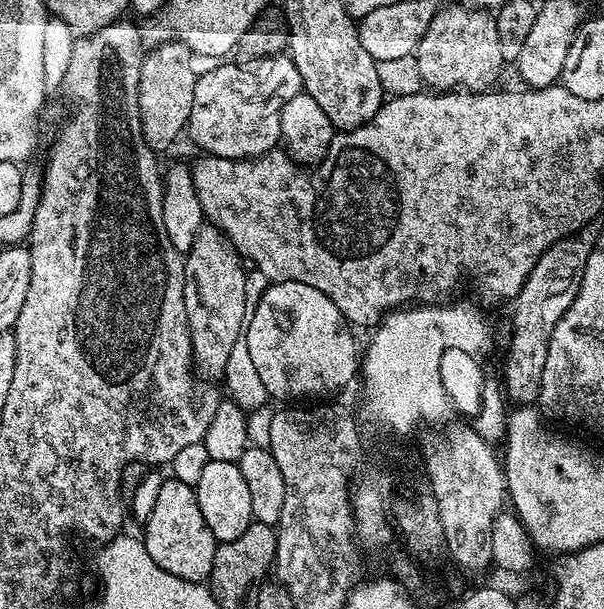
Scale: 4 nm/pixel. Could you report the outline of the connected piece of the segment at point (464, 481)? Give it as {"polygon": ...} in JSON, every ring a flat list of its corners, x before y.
{"polygon":[[470,423,449,425,443,444,447,447,447,456,440,460,438,443,433,442,421,450,425,456,426,475,435,482,447,556,463,572,483,572,493,564,489,546,491,527,505,504,503,465,496,449,486,444]]}

